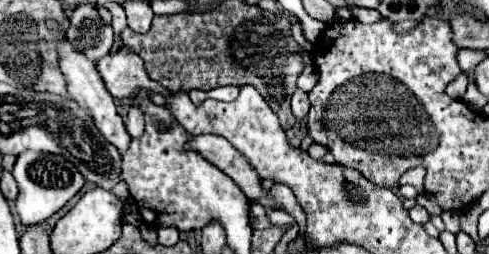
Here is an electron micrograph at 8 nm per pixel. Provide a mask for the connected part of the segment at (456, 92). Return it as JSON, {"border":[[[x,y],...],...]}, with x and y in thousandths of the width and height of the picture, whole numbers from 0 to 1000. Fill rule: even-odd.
{"border":[[[941,287],[928,319],[920,319],[920,335],[912,343],[912,366],[924,382],[924,390],[941,390],[953,358],[953,335],[957,335],[957,303],[949,287]]]}

